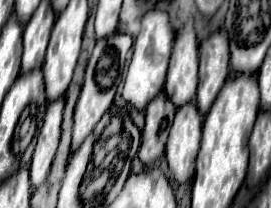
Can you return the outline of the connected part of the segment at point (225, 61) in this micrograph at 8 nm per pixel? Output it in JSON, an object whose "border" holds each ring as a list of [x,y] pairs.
{"border":[[[217,31],[207,41],[199,45],[199,89],[197,89],[197,107],[199,113],[209,113],[209,105],[217,99],[223,83],[229,77],[229,41],[227,33]]]}

